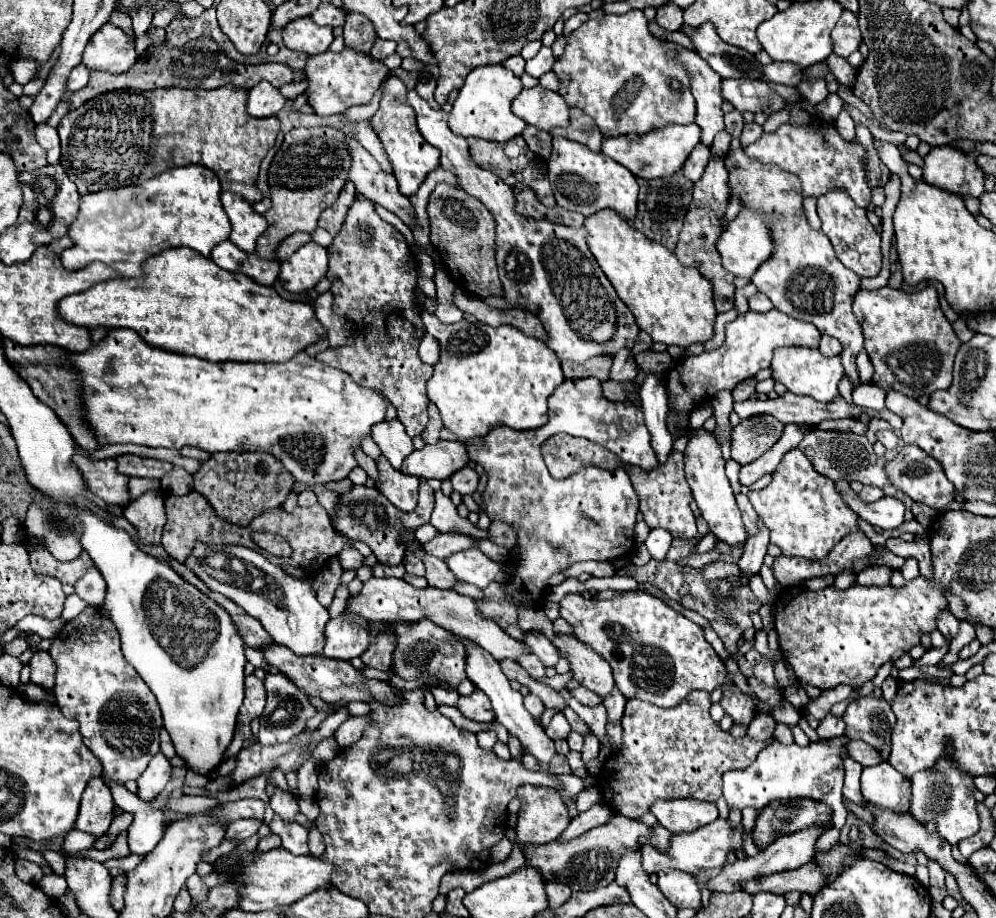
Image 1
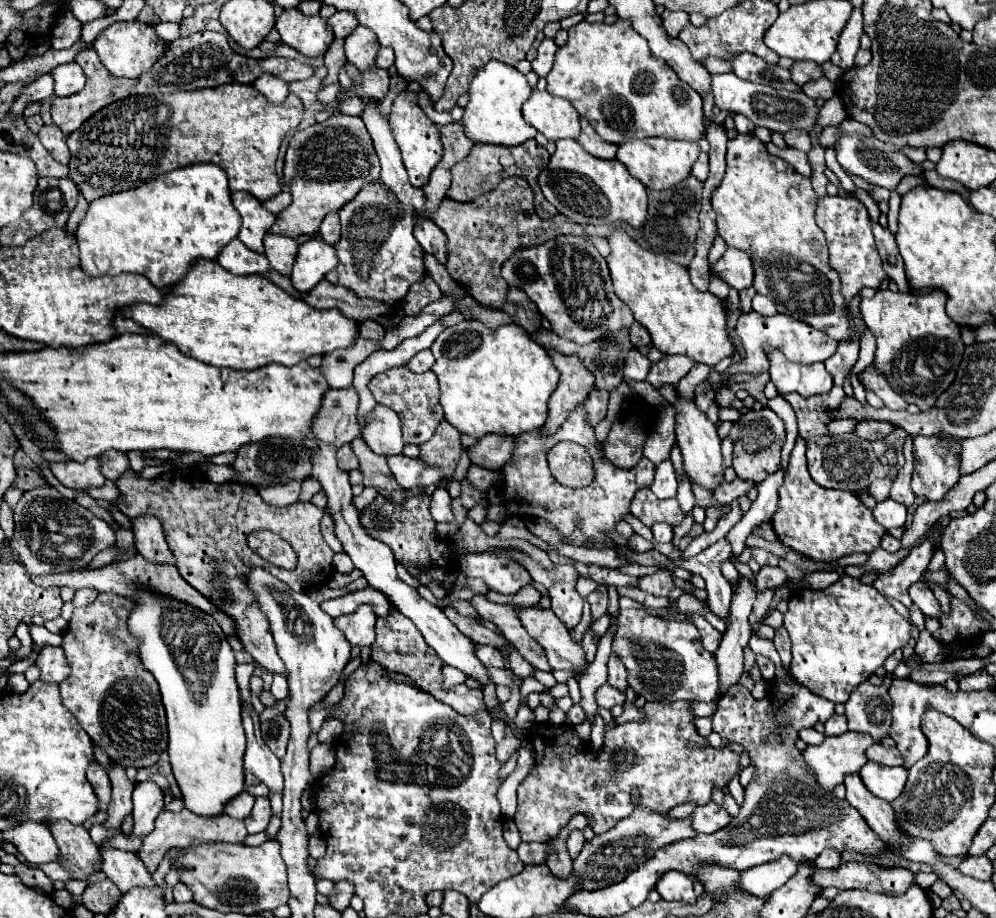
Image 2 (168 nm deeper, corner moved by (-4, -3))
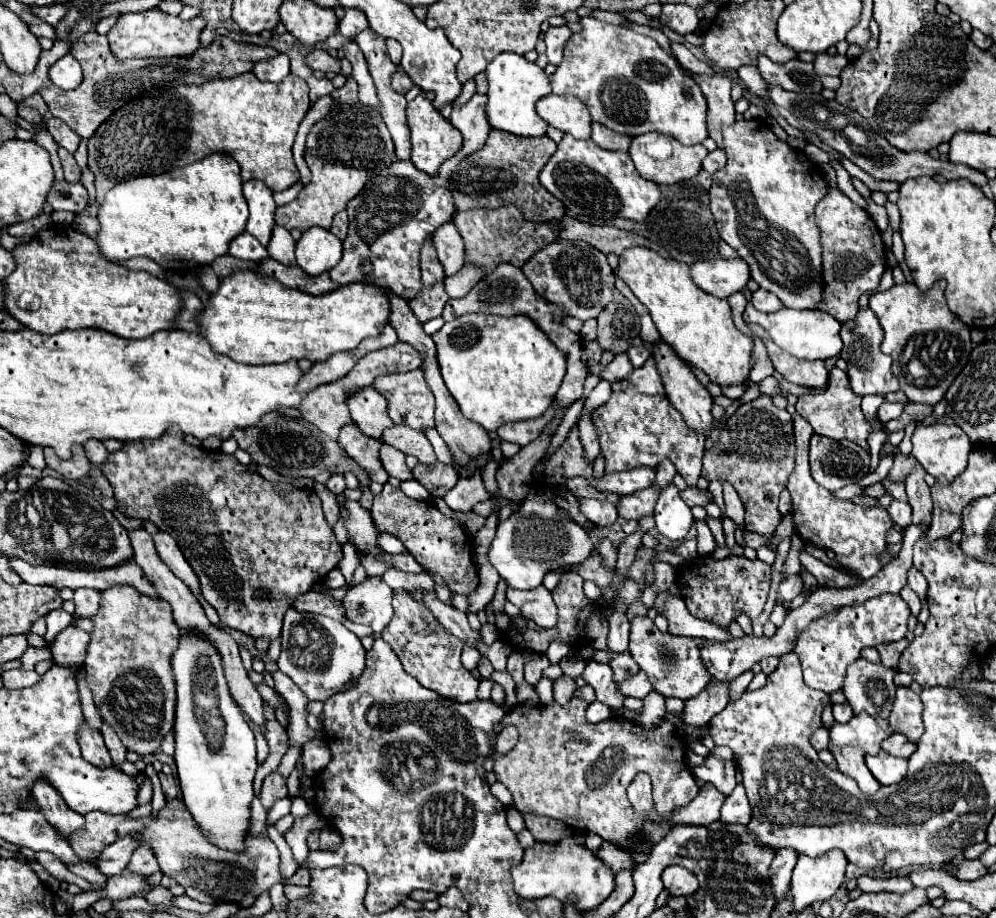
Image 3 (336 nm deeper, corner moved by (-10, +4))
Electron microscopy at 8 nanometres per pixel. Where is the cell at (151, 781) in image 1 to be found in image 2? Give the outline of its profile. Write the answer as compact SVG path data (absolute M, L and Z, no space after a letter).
M140 782L134 788L134 826L128 836L148 836L154 830L156 816L164 810L164 794L154 782Z

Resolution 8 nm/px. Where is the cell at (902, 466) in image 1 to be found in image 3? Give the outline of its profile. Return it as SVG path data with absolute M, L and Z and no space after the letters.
M942 417L940 421L928 427L918 425L912 435L912 445L912 455L922 463L926 473L934 477L946 477L948 481L954 481L954 477L966 469L968 453L972 451L972 441L968 441L968 435L958 425L952 425L948 417Z

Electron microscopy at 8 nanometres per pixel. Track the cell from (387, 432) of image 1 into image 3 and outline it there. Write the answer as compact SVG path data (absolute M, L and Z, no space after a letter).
M364 387L356 397L348 399L350 413L354 423L372 439L382 439L384 429L394 427L390 415L388 415L388 401L376 389Z

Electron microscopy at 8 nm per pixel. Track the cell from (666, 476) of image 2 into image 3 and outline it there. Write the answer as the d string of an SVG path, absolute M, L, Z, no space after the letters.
M668 483L660 491L660 499L654 509L656 529L672 539L672 541L684 541L694 517L690 513L690 507L682 501L680 489L674 483Z

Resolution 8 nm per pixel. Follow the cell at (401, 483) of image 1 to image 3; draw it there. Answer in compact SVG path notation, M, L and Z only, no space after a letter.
M346 425L340 431L340 441L338 441L344 451L368 473L370 481L378 481L378 483L388 483L388 473L380 463L380 447L382 441L370 439L366 437L356 425Z

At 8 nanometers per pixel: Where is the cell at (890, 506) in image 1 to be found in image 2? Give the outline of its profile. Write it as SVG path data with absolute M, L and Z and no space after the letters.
M894 500L878 502L876 508L874 508L874 518L886 530L890 530L890 528L902 528L904 522L906 522L906 506L898 504Z

